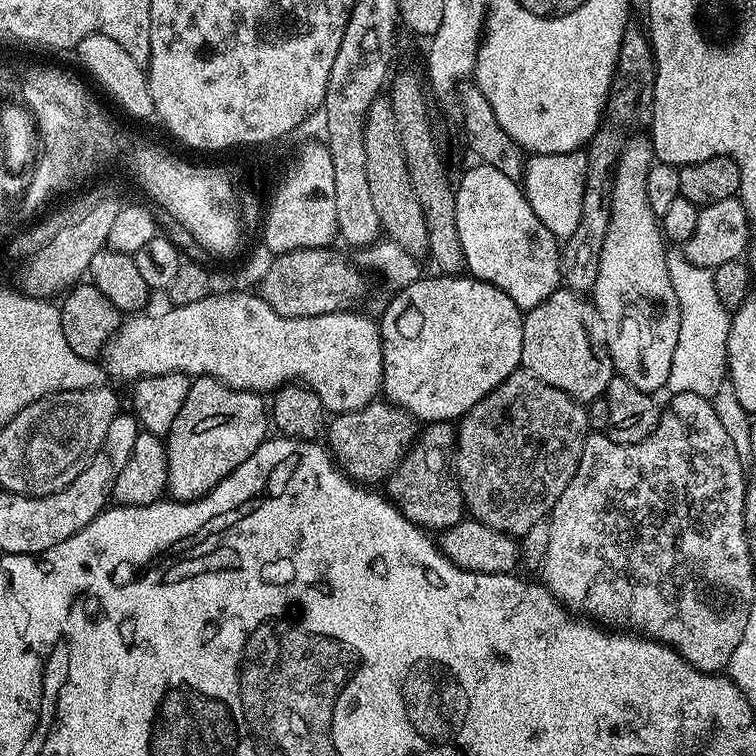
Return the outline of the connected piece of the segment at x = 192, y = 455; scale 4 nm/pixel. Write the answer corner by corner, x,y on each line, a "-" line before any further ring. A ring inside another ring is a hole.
197,376
166,437
167,495
177,502
197,500
226,478
270,436
270,412
261,393
232,388
213,376

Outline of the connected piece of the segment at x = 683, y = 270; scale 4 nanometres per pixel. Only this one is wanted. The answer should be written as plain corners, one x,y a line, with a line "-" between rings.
672,250
668,254
670,282
678,298
680,325
678,326
678,346
674,346
674,362
670,366
670,378
666,385
669,393
685,392
709,398
715,397
720,383
723,385
728,370
726,342
730,338
729,309
725,308
718,290
714,290
711,268
703,268
690,262
683,251

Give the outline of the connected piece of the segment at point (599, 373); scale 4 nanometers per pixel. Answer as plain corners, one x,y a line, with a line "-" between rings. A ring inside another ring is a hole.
559,288
538,306
527,309
522,330
521,367
542,381
543,384
554,386
583,404
603,397
614,375
612,359
609,357
607,347
602,344
598,344
596,347
592,344
588,330
588,319
591,321
594,315
595,308
583,295
565,288

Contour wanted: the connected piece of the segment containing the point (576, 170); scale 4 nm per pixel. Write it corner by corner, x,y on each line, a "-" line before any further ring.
580,150
563,152
557,156
532,154
527,157
522,177
524,196
530,202
530,210
538,214
538,222
542,222
542,226
546,226
546,230
550,230
557,241
568,240
578,226
578,218
582,218
582,194
587,165
588,157

